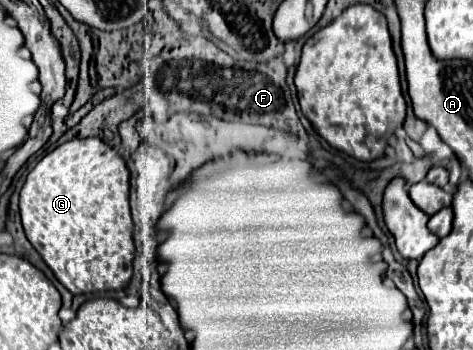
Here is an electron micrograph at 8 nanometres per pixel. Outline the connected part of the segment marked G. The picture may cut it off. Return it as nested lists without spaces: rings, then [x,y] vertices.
[[[100,138],[70,140],[46,154],[20,190],[26,238],[72,292],[120,290],[130,282],[134,238],[130,216],[130,170],[122,156]]]

